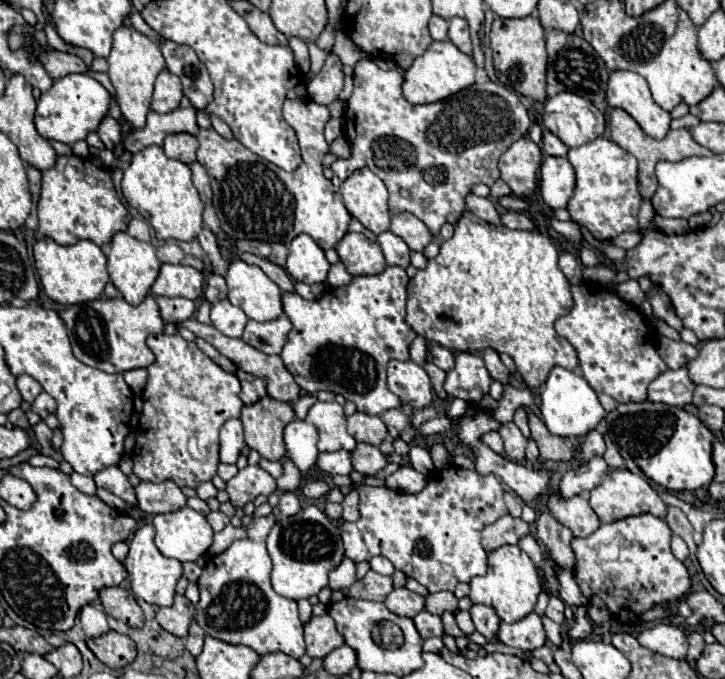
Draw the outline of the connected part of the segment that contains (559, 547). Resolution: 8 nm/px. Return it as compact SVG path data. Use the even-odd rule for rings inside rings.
M542 512L540 518L536 518L536 536L560 568L574 570L576 558L570 546L574 534L566 526L562 526L550 512Z

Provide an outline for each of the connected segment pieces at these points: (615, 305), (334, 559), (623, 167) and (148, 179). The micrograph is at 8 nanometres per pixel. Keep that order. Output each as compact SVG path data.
M584 282L572 286L572 298L574 306L556 320L556 332L574 346L588 384L592 384L596 392L612 396L616 402L644 402L648 384L660 376L660 372L666 372L668 366L652 344L650 326L642 312L624 302L616 292L606 288L592 290Z
M308 506L296 516L280 516L276 526L268 534L268 554L274 562L272 586L290 600L302 600L316 596L328 586L328 572L332 572L344 558L344 546L340 540L340 528L318 506Z
M596 138L588 144L572 148L568 160L576 170L576 190L568 202L568 212L574 222L586 226L594 238L610 240L622 232L638 230L640 192L636 178L636 158L622 150L616 142Z
M148 146L142 152L134 154L130 166L124 170L122 178L122 194L126 202L136 208L154 228L158 240L194 240L202 230L202 210L204 204L200 200L198 190L190 178L190 166L168 158L162 146Z

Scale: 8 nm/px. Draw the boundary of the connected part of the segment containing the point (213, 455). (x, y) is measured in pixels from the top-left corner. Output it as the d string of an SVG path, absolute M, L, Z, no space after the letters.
M156 334L148 338L148 348L154 352L156 360L148 366L148 384L144 388L144 410L140 416L140 436L136 436L136 448L132 452L134 474L140 480L162 482L174 480L180 488L208 482L216 476L218 470L218 432L222 424L230 418L240 418L242 400L240 400L240 382L236 374L222 370L212 362L194 342L186 342L182 336L174 334Z

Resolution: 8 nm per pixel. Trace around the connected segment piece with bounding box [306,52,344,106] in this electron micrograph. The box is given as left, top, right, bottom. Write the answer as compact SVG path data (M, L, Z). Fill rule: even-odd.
M330 52L326 58L324 68L320 70L320 74L308 84L308 96L318 102L318 104L330 104L334 102L344 86L344 72L342 72L342 62L340 58Z

